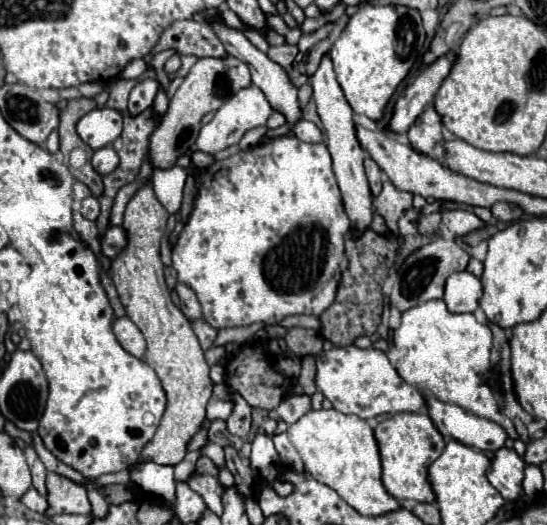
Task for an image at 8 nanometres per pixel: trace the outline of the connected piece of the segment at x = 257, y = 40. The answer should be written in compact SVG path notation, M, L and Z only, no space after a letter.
M243 30L243 32L245 32L245 36L251 40L251 44L253 44L253 46L257 46L261 52L267 52L267 50L269 50L267 40L265 40L257 30Z

